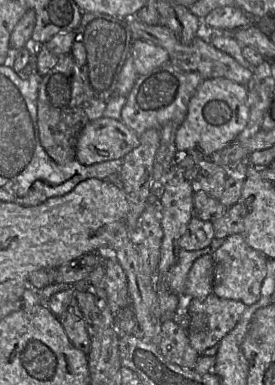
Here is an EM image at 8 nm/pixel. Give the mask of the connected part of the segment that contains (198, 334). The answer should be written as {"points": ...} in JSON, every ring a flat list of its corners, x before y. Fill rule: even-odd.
{"points":[[214,293,205,299,184,301,185,330,199,355,215,345,238,323,247,306,238,300,223,299]]}

